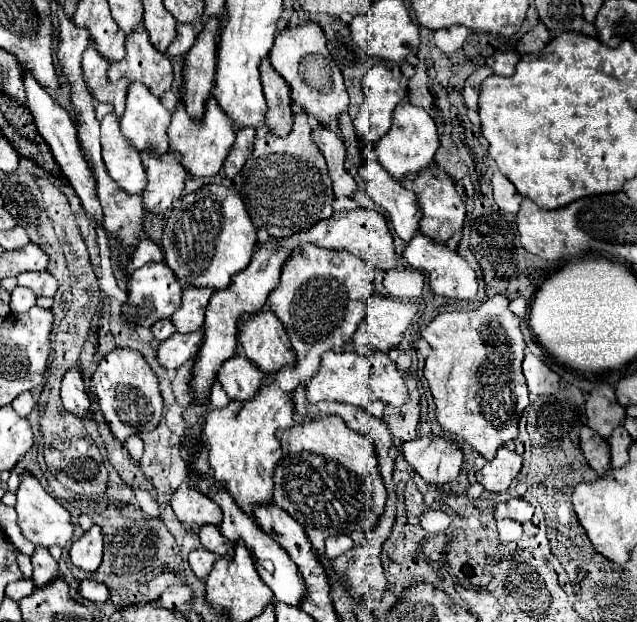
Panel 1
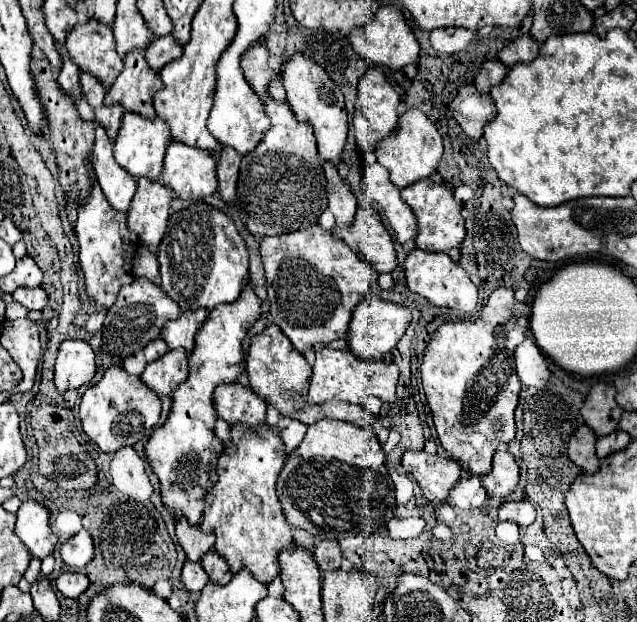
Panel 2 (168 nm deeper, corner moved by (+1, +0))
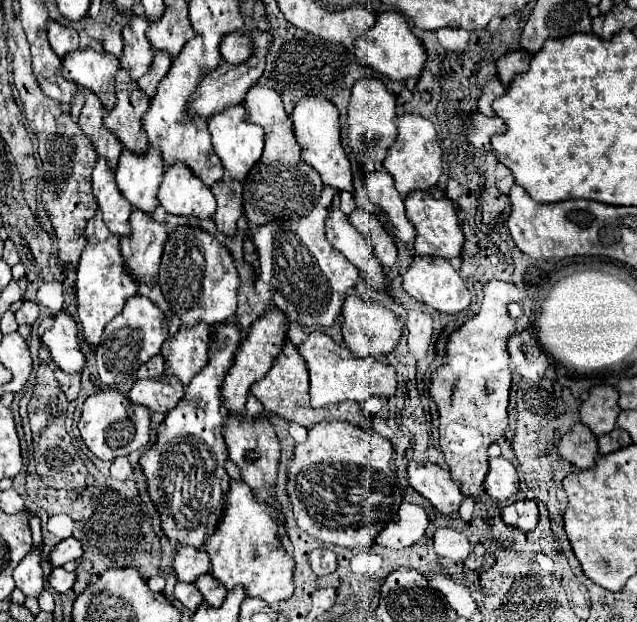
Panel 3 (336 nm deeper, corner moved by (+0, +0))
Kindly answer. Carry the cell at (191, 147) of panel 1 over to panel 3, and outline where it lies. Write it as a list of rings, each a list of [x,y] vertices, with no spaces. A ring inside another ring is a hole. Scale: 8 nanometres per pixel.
[[[175,163],[165,171],[157,199],[171,215],[209,219],[215,213],[215,197],[211,189],[181,163]]]

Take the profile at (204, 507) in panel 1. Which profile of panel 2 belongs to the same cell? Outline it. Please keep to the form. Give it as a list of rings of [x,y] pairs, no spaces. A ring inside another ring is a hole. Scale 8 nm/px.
[[[186,517],[176,521],[176,537],[190,561],[200,561],[202,555],[214,547],[214,537],[210,537],[210,533],[202,533],[200,525],[186,523]]]

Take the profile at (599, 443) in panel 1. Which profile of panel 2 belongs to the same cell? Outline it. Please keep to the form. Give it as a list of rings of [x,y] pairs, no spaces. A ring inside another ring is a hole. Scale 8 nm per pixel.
[[[582,425],[576,429],[568,443],[568,457],[584,471],[584,473],[596,473],[600,469],[600,459],[596,457],[596,433],[588,427]]]

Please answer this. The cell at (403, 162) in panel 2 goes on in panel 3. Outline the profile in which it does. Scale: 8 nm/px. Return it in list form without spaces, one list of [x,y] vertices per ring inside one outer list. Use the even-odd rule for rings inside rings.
[[[401,115],[395,119],[397,125],[397,139],[395,145],[389,149],[383,167],[393,175],[395,189],[405,199],[411,191],[427,191],[433,187],[443,171],[441,165],[441,147],[437,143],[437,133],[431,121],[423,119],[421,115]]]

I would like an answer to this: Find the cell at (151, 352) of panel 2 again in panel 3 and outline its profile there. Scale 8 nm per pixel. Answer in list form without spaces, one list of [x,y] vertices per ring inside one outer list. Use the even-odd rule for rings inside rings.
[[[155,355],[151,361],[143,363],[137,371],[137,379],[157,379],[165,373],[165,361],[161,355]]]

